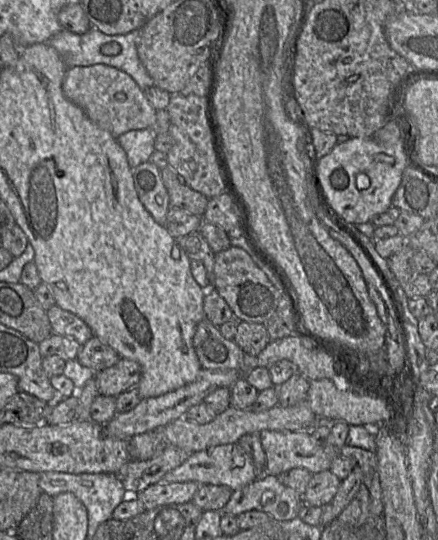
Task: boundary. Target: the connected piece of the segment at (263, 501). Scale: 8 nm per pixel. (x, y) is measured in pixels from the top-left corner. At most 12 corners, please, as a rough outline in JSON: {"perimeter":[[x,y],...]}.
{"perimeter":[[263,474],[234,490],[222,514],[298,517],[303,495]]}

